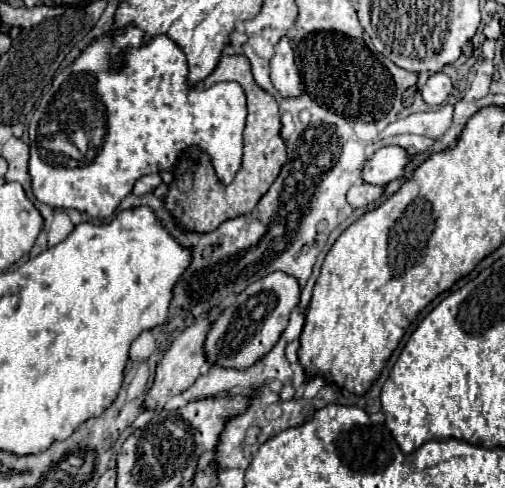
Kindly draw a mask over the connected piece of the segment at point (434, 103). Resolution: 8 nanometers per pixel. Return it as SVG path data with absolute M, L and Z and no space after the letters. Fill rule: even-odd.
M434 73L428 77L426 85L422 87L422 97L430 107L438 107L448 101L452 93L452 81L446 73Z

